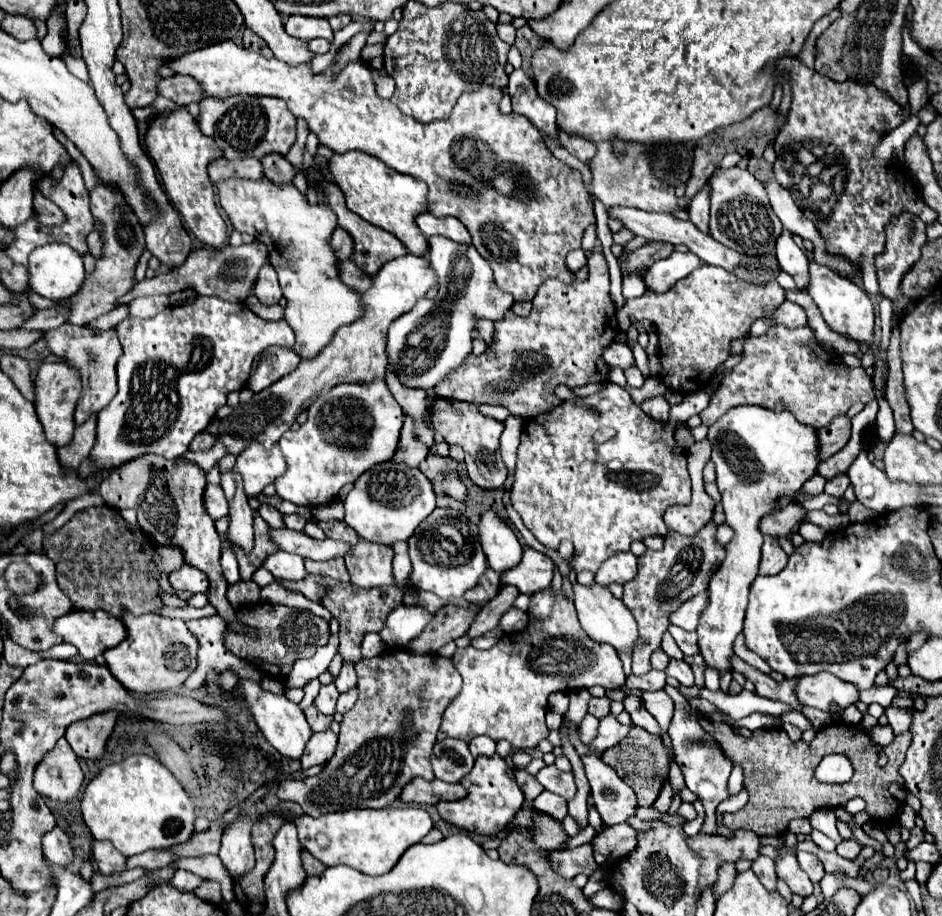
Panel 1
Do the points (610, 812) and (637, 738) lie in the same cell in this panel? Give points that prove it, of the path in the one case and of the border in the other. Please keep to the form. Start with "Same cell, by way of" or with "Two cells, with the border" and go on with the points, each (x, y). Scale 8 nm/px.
Two cells, with the border (601, 756), (602, 761), (607, 766), (614, 768), (619, 778), (625, 784), (630, 785), (635, 791), (638, 806)

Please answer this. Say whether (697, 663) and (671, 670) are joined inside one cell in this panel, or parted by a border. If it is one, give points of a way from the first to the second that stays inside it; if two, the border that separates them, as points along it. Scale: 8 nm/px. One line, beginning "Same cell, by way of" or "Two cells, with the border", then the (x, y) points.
Two cells, with the border (682, 659), (687, 664), (689, 664), (691, 670), (693, 670), (693, 674), (695, 674), (695, 685)

